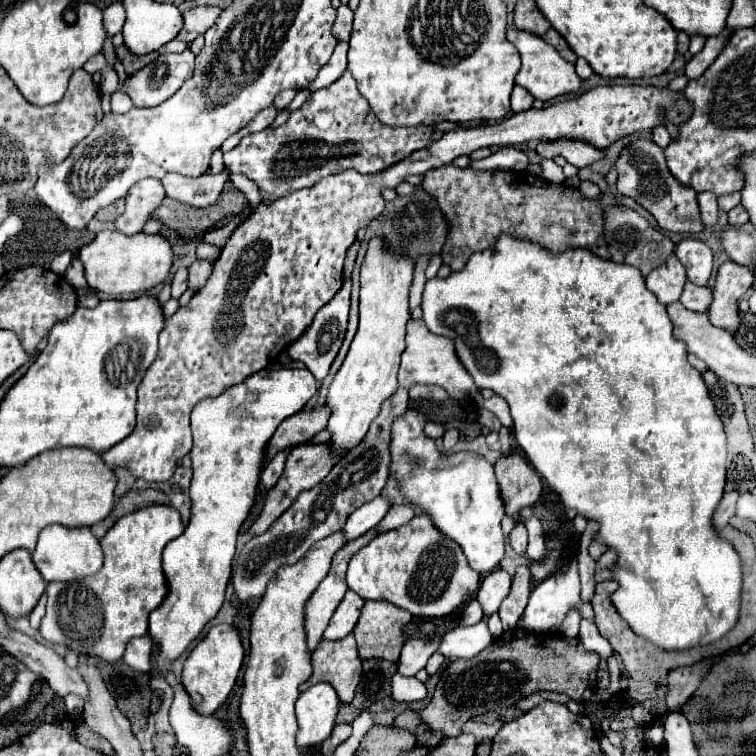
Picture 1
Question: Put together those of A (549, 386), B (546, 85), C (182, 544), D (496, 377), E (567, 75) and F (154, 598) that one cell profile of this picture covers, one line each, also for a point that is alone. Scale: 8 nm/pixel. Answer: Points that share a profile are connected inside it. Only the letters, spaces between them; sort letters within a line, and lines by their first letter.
A D
B E
C
F

